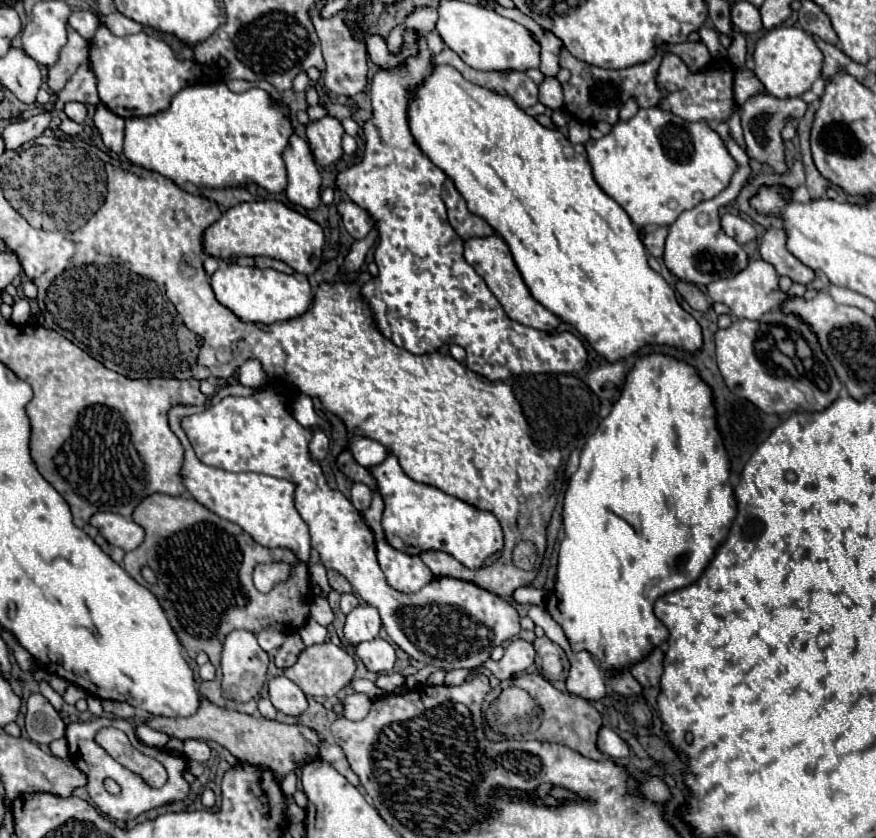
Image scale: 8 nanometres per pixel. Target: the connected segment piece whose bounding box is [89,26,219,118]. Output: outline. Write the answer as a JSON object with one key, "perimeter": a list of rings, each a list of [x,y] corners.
{"perimeter":[[[99,26],[91,42],[89,60],[99,80],[97,90],[101,102],[121,118],[159,114],[169,108],[171,98],[185,86],[197,82],[215,82],[219,78],[215,68],[201,66],[189,60],[177,60],[173,50],[165,42],[155,40],[145,32],[117,38],[111,36],[111,32],[105,26]]]}

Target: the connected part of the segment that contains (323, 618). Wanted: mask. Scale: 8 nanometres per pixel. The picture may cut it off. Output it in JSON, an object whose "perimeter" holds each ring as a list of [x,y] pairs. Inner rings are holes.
{"perimeter":[[[317,596],[313,598],[313,604],[311,604],[311,618],[315,616],[315,620],[321,624],[321,626],[329,626],[333,622],[333,610],[329,608],[327,600]]]}

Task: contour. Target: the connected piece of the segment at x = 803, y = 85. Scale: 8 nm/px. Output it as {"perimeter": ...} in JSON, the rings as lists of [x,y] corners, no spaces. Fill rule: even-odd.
{"perimeter":[[[779,26],[761,36],[755,44],[753,52],[755,76],[765,86],[765,92],[775,98],[795,98],[803,92],[811,90],[813,82],[821,74],[821,50],[815,46],[813,36],[795,28],[795,26]]]}

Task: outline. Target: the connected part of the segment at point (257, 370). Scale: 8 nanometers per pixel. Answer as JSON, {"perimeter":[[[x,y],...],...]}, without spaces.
{"perimeter":[[[249,360],[239,368],[239,382],[245,386],[259,386],[267,374],[261,370],[261,364],[257,360]]]}

